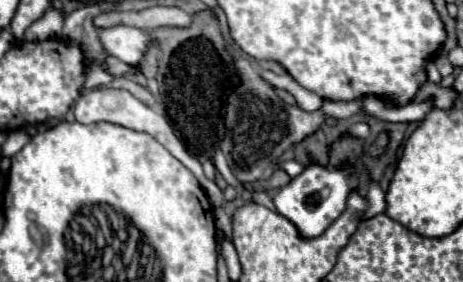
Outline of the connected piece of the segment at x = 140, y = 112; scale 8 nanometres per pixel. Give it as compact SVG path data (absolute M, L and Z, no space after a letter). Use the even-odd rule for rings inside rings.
M95 88L95 90L89 90L85 94L79 96L79 100L75 102L75 118L77 122L81 124L95 124L95 122L111 122L111 124L119 124L119 126L125 126L125 128L131 128L131 130L137 130L137 132L147 132L151 134L157 142L161 142L179 162L183 162L183 166L187 166L197 178L203 176L203 168L201 164L189 156L189 152L185 150L183 142L173 134L173 128L169 126L169 122L157 114L155 110L151 110L147 104L139 102L137 98L133 98L129 92L125 90L113 90L113 88Z

